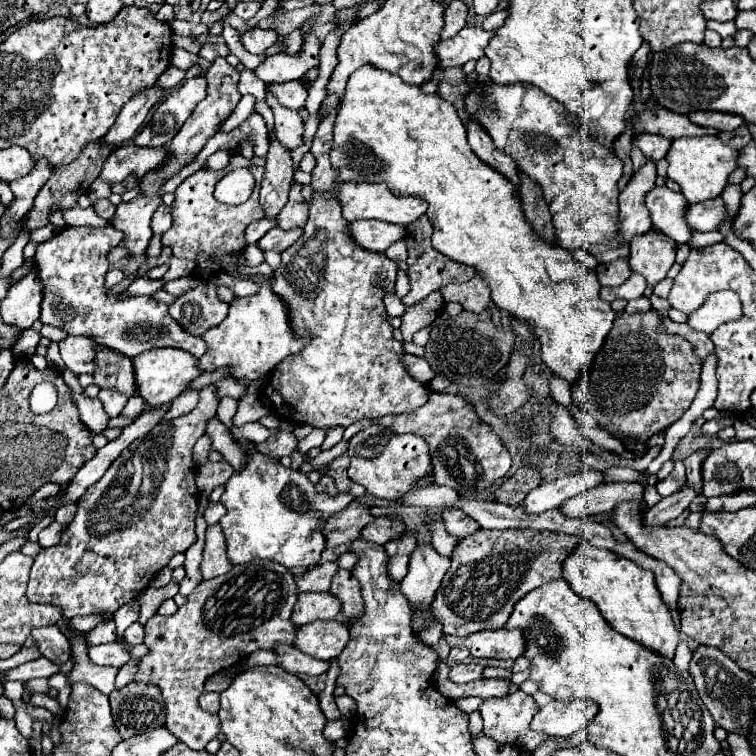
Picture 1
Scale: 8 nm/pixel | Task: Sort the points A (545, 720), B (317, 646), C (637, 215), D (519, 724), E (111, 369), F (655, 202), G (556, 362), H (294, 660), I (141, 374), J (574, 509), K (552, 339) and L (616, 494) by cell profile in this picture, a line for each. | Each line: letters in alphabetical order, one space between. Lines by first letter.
A
B
C
D
E
F
G K
H
I
J L

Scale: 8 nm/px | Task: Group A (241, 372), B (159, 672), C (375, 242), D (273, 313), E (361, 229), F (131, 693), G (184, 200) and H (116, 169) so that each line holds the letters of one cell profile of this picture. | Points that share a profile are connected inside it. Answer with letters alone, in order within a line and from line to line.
A D
B
C E
F
G
H

